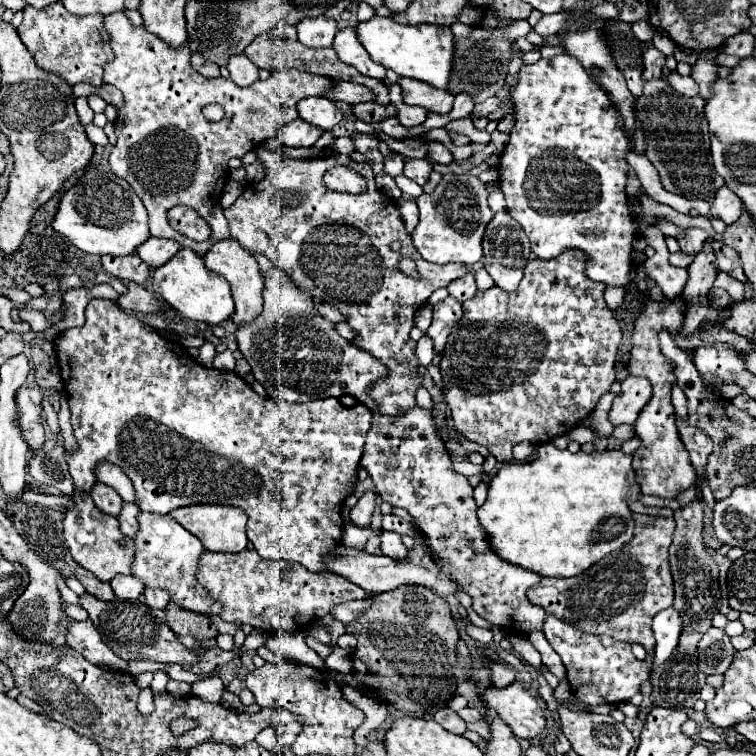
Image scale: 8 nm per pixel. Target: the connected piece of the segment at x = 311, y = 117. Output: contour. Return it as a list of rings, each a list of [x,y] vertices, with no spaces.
[[[306,97],[298,103],[298,117],[328,131],[342,119],[342,111],[326,97]]]

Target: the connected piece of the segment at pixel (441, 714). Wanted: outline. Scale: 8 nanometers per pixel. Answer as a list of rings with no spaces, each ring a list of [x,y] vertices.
[[[444,707],[444,709],[436,711],[434,721],[436,721],[436,723],[440,723],[446,731],[456,733],[456,735],[462,735],[462,733],[466,731],[466,723],[460,719],[460,715],[458,715],[456,711],[452,711],[452,709],[448,709],[448,707]]]

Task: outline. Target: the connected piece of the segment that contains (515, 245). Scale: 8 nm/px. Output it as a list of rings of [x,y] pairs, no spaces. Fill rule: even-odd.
[[[496,213],[484,231],[484,269],[490,273],[494,283],[504,291],[514,291],[522,279],[528,263],[528,237],[524,231],[506,231],[504,225],[512,225],[512,217]]]

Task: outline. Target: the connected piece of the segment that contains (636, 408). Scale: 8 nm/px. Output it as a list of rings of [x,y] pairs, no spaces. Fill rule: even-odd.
[[[628,375],[622,381],[622,391],[616,395],[610,409],[612,425],[620,423],[632,425],[638,419],[640,411],[644,409],[644,403],[648,403],[648,399],[652,399],[652,385],[648,383],[648,379]]]

